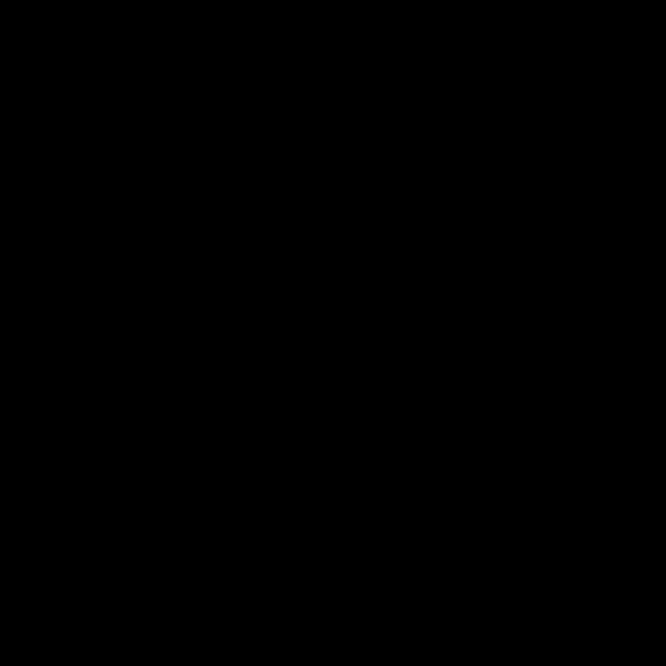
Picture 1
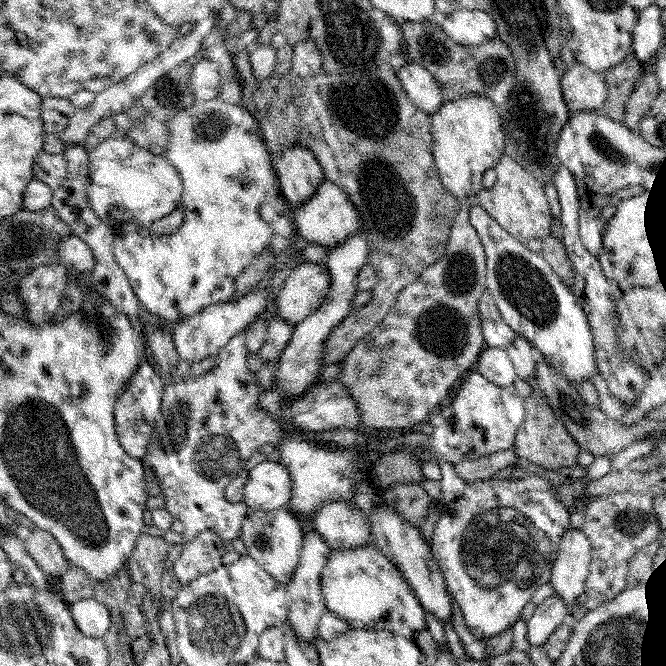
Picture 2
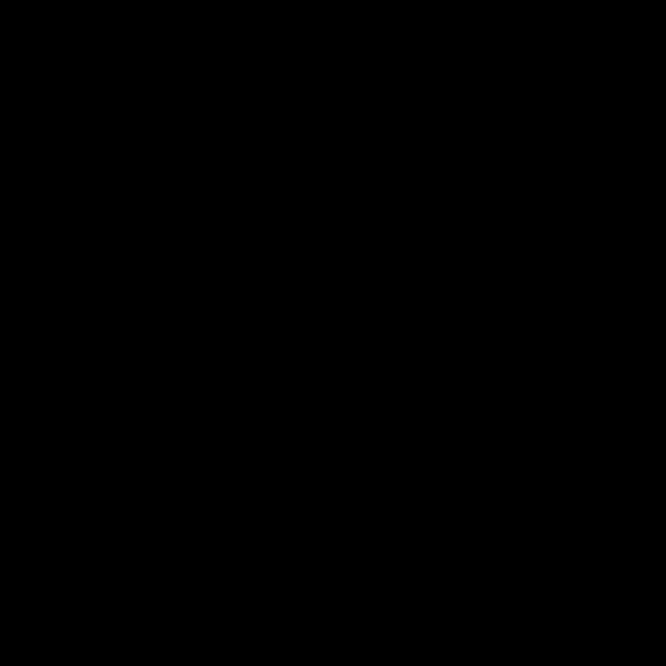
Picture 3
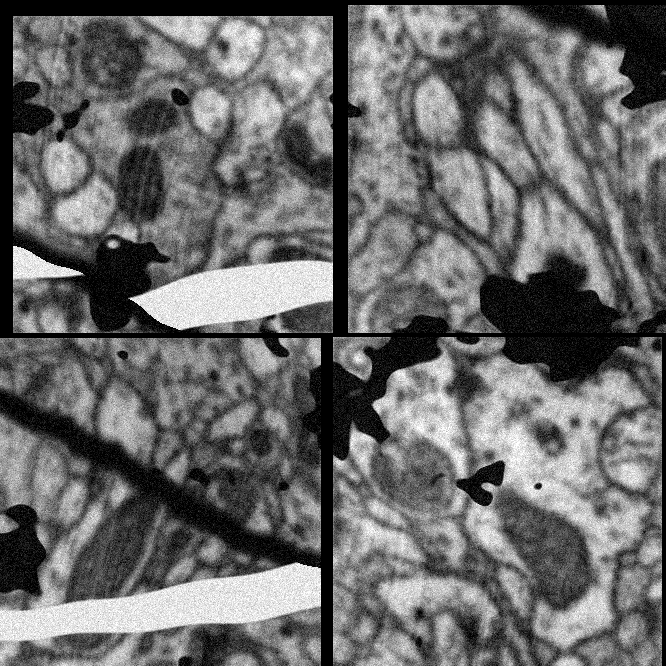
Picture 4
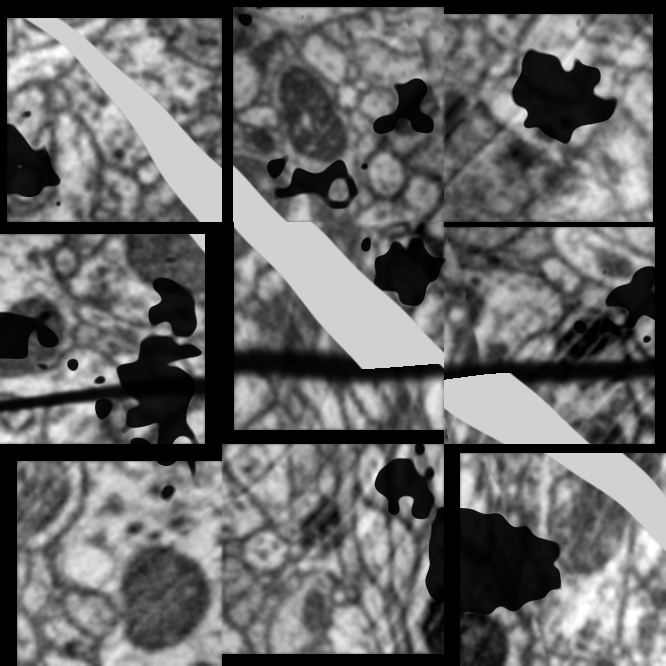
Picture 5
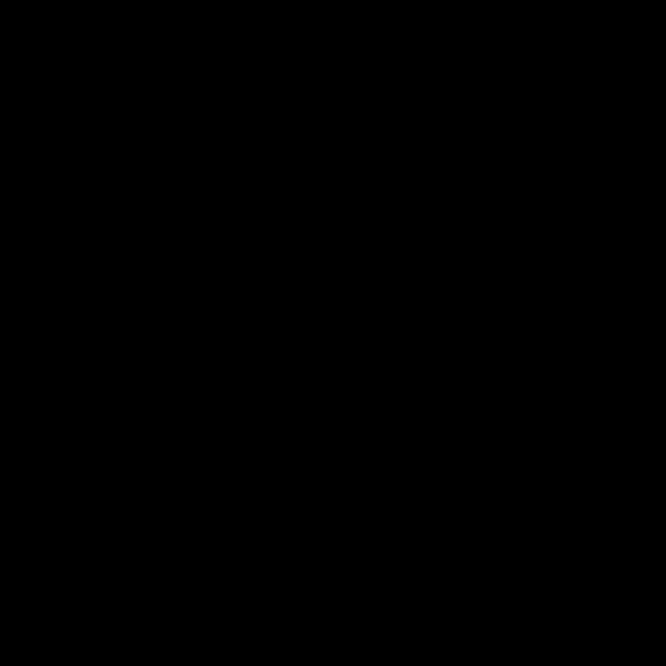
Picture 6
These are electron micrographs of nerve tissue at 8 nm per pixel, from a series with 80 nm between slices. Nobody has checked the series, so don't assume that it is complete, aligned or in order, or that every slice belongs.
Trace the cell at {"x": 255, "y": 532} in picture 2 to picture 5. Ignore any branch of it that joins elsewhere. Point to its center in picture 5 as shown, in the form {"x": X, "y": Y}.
{"x": 371, "y": 529}

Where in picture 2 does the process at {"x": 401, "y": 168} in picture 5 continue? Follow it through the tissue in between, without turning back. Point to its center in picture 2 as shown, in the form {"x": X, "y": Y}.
{"x": 298, "y": 171}

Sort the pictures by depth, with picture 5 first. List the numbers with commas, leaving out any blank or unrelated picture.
5, 4, 2

